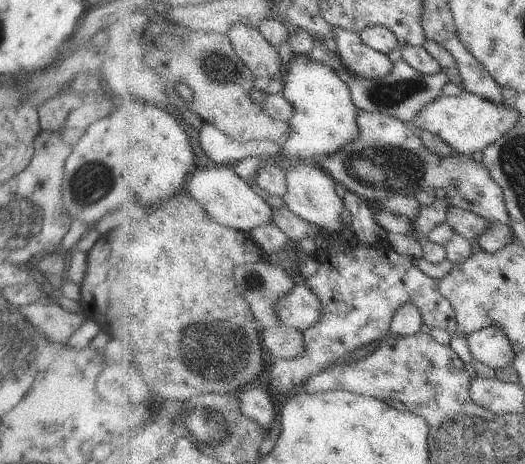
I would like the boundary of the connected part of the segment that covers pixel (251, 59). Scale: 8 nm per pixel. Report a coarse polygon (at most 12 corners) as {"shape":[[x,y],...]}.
{"shape":[[257,27],[229,32],[248,67],[270,81],[282,77],[283,58]]}

